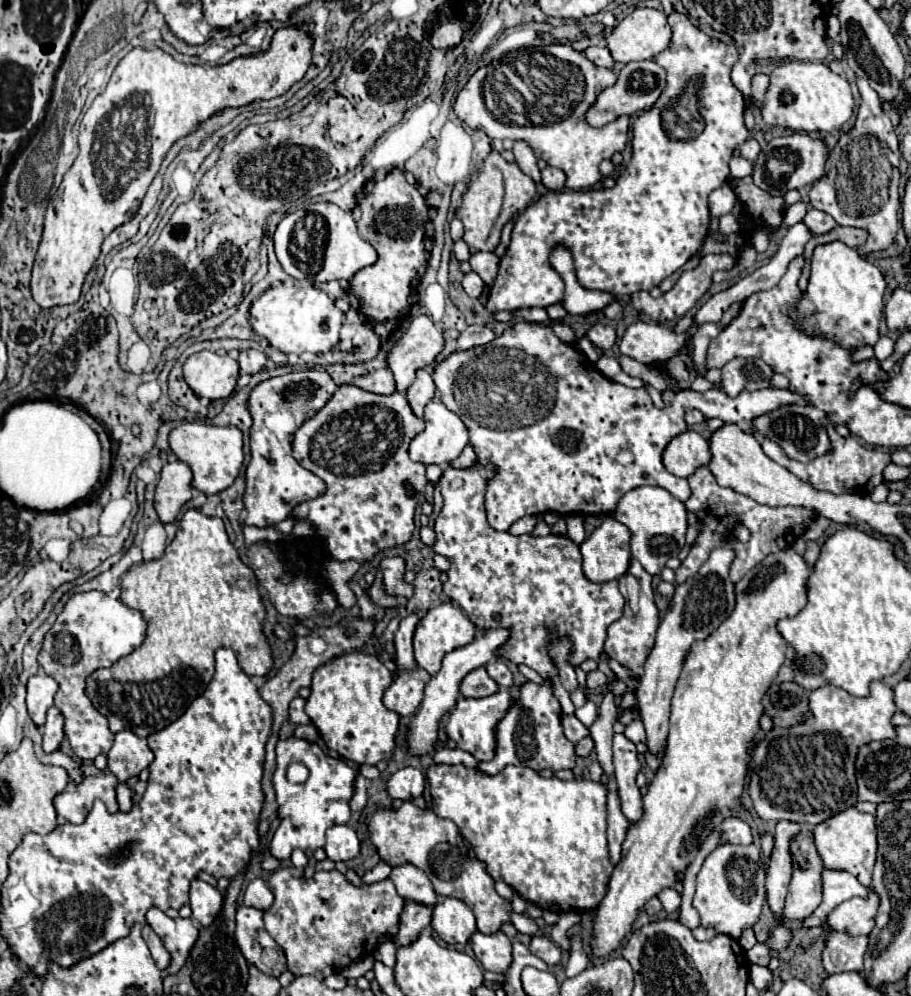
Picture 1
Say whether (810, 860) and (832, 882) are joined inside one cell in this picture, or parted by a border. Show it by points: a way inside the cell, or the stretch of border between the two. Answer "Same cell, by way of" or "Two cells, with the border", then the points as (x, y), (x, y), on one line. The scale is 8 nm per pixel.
Two cells, with the border (801, 922), (814, 913), (822, 902), (821, 872), (823, 867)

